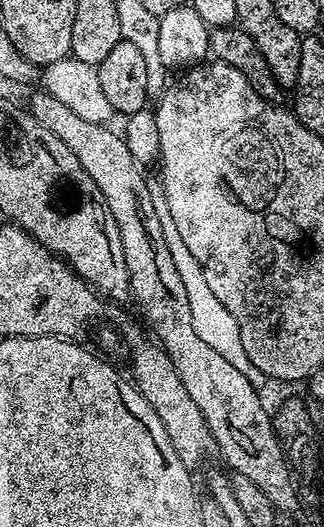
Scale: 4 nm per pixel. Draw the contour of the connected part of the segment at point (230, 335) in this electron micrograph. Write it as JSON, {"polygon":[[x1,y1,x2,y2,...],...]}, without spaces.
{"polygon":[[152,177,148,179,148,188,150,189,150,201,154,201,154,209,158,212,158,221,162,221,162,237,166,237,166,246,170,248,170,257,174,257,174,265,178,273,182,276,182,286,186,289,186,298,190,300,190,313,194,317,194,333,210,345,210,349,215,349,217,353,222,353,230,365,238,368,238,373,246,373,246,381,254,385,254,389,261,393,266,392,270,386,270,380,267,375,246,357,246,349,242,349,242,337,238,337,238,321,234,321,233,315,228,312,226,305,214,297,214,292,210,290,210,284,206,281,206,273,202,273,202,265,198,265,198,260,194,258,194,253,186,246,186,241,182,241,178,228,175,225,174,217,170,213,170,205,166,202,166,193,164,186,160,183,159,178]]}

